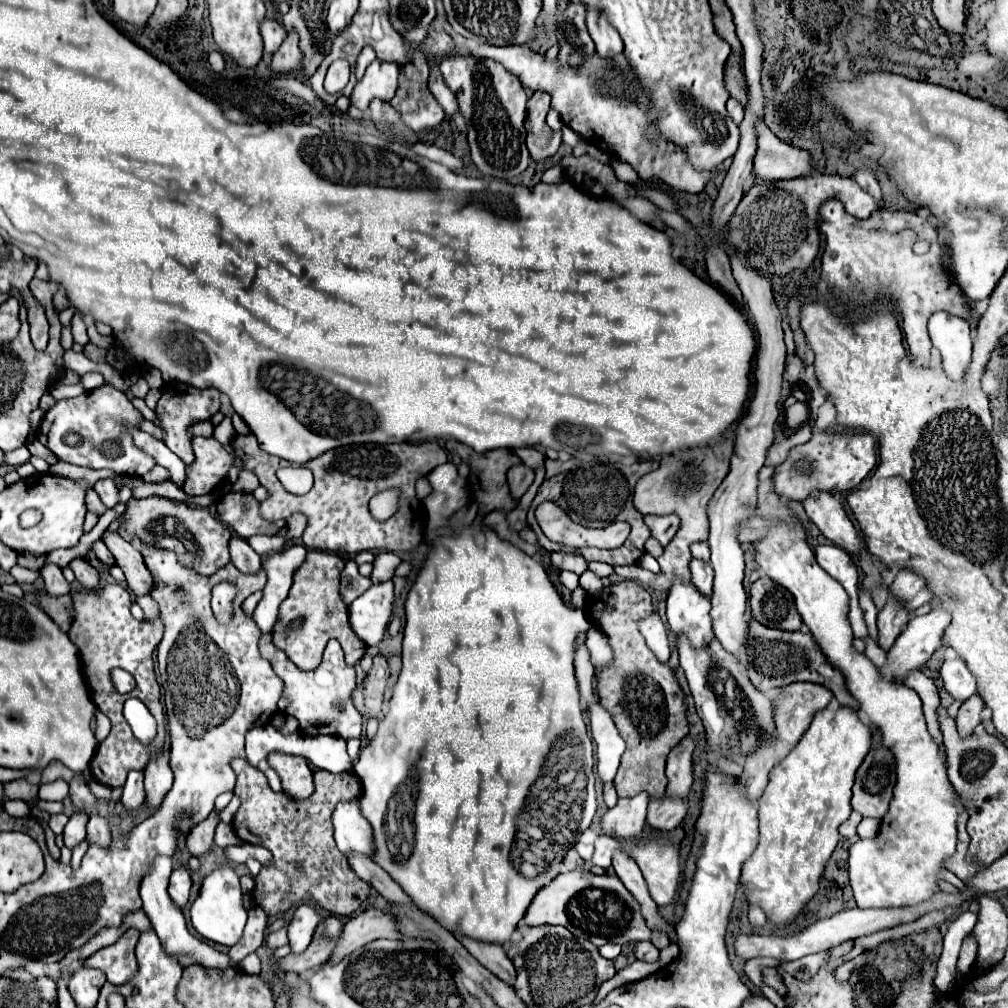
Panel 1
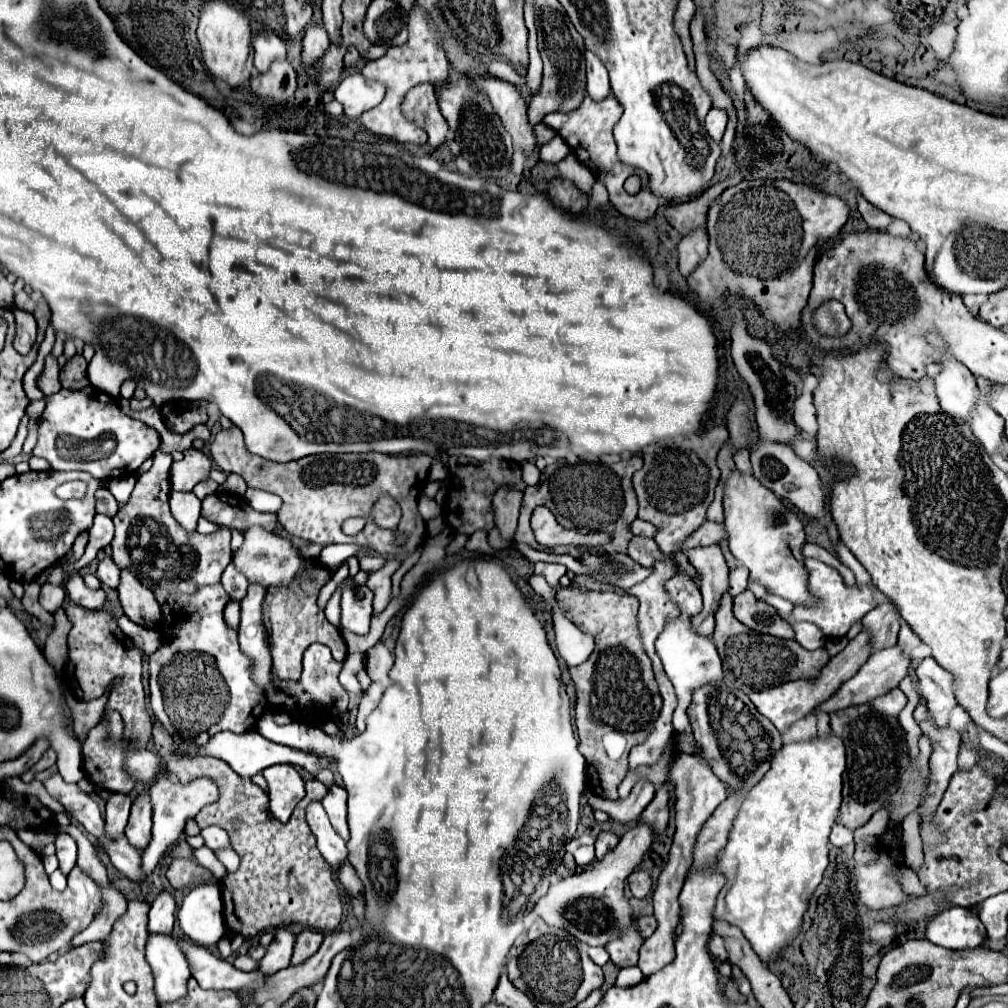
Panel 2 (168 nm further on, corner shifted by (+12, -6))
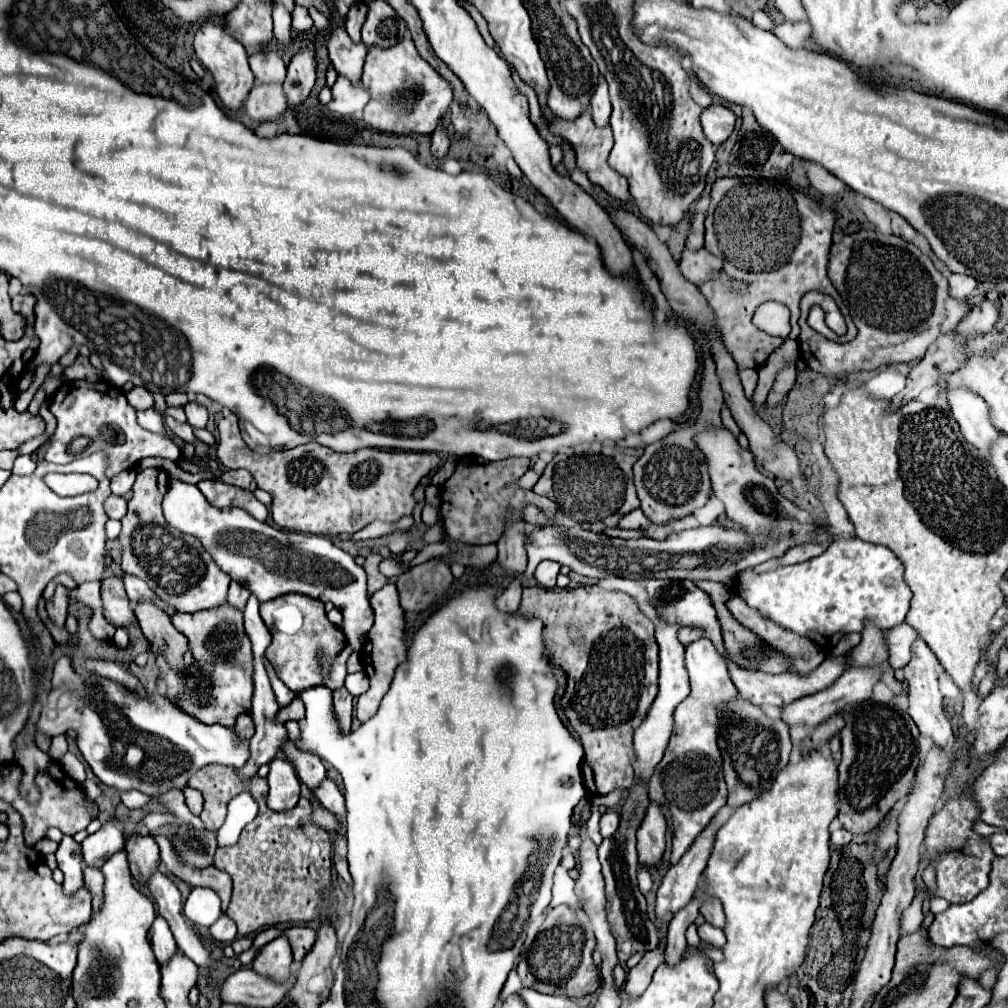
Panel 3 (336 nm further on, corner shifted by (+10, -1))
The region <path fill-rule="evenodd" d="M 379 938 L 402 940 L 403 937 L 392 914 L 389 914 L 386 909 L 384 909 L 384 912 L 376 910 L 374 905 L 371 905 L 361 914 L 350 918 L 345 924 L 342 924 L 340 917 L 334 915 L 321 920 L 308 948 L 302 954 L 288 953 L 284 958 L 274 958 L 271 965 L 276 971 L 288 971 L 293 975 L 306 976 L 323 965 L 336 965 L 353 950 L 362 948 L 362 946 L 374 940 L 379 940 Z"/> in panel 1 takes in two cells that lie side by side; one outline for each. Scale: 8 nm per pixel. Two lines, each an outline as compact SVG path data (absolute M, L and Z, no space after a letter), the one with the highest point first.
M371 905L344 924L335 950L325 965L336 965L353 950L362 948L379 938L402 940L403 937L392 914L386 909L384 912L376 910L374 905Z
M331 915L319 922L308 948L302 954L288 953L284 958L273 959L271 965L276 971L288 971L293 975L306 976L325 965L342 932L340 917Z

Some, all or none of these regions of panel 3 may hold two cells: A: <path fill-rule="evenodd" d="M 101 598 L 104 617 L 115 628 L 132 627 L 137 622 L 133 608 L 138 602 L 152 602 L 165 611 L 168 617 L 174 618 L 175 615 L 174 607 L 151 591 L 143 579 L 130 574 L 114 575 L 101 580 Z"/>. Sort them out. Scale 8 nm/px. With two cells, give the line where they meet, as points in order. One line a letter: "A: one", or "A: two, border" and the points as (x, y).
A: two, border (122, 575), (125, 593), (133, 605)

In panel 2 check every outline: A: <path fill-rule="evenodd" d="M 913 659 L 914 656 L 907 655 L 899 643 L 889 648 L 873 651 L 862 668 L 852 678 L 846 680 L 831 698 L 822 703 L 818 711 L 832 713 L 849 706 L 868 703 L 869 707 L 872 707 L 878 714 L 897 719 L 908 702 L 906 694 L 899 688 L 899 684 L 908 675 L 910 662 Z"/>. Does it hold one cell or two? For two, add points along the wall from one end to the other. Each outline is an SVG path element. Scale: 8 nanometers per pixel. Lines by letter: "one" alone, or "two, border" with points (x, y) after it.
A: two, border (898, 688), (895, 687), (866, 702)

